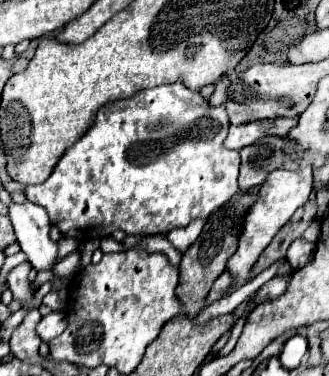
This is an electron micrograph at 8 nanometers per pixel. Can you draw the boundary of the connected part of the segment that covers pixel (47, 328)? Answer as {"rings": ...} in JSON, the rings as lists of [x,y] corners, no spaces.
{"rings":[[[54,311],[54,313],[48,313],[46,317],[42,317],[42,321],[38,323],[36,331],[38,331],[40,339],[42,339],[44,343],[48,343],[48,341],[52,341],[56,335],[60,335],[60,333],[64,331],[64,327],[66,327],[66,315],[60,313],[60,311]]]}

